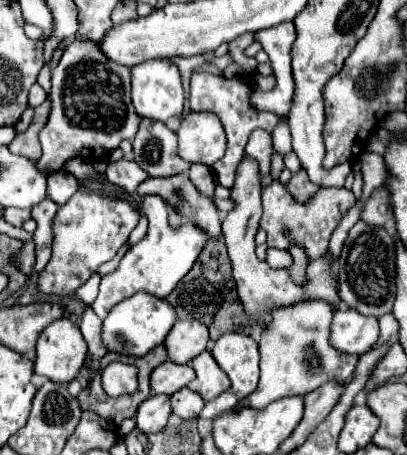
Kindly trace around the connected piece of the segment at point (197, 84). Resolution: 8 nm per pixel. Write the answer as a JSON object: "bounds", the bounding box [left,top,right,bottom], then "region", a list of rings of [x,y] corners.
{"bounds":[190,72,278,188],"region":[[[196,72],[192,74],[192,84],[190,84],[190,108],[194,112],[214,112],[226,132],[228,138],[228,150],[224,154],[222,160],[218,160],[212,170],[216,174],[216,180],[226,186],[232,188],[234,182],[234,174],[236,174],[236,166],[240,164],[240,158],[244,154],[244,146],[246,146],[246,138],[250,136],[250,132],[254,128],[266,128],[268,132],[272,132],[272,128],[278,124],[278,116],[272,112],[258,112],[256,108],[250,106],[248,98],[250,98],[252,88],[248,84],[242,84],[240,80],[228,80],[222,76],[214,76],[214,74],[206,74],[206,72]]]}

